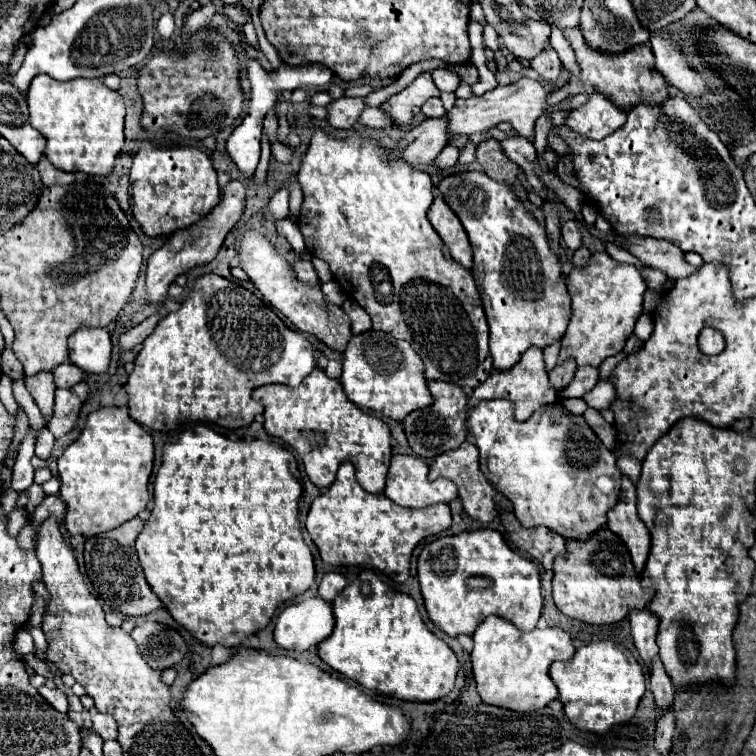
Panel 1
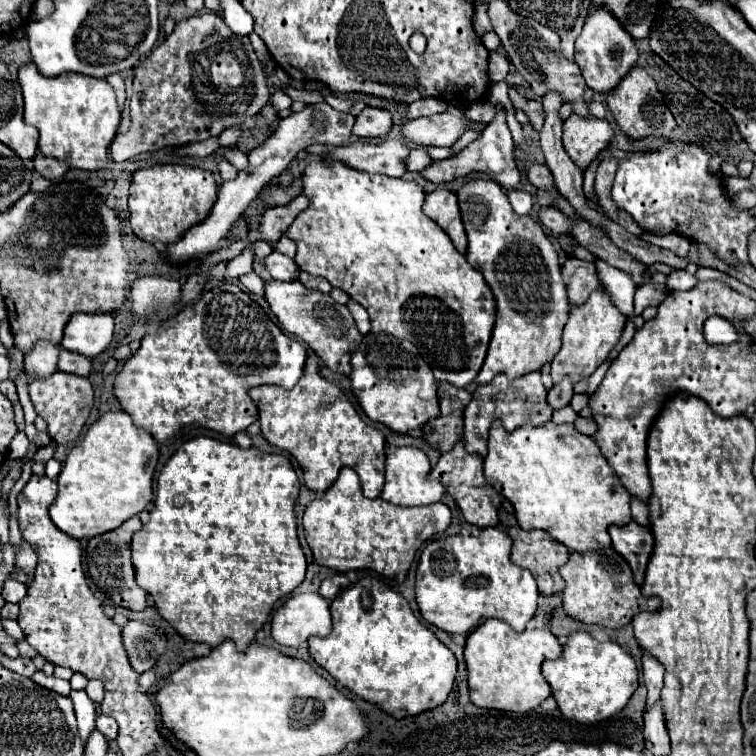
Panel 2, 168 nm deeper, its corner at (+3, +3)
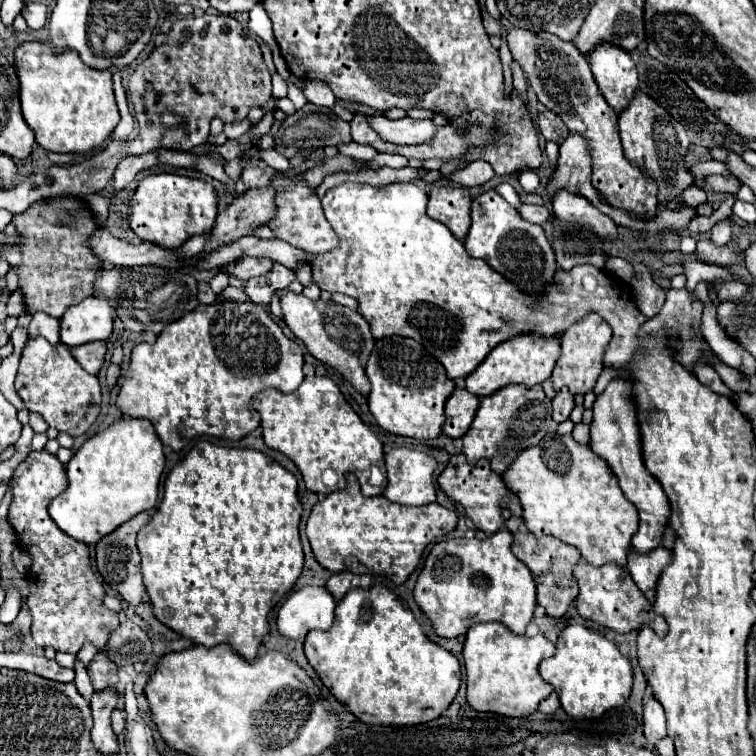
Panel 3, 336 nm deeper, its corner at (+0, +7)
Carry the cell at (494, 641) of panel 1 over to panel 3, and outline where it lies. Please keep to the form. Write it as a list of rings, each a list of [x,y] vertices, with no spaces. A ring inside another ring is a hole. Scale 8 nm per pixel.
[[[476,623],[468,629],[464,641],[464,665],[468,681],[468,703],[476,711],[498,713],[506,717],[528,717],[538,709],[538,703],[546,699],[554,689],[544,683],[538,665],[542,659],[552,657],[554,643],[542,633],[534,637],[514,635],[498,623]]]

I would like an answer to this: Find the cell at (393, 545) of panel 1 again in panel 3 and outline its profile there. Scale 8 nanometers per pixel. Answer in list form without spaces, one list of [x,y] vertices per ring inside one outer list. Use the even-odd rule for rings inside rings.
[[[346,473],[346,487],[340,491],[328,493],[324,499],[320,499],[314,505],[308,517],[308,523],[306,523],[306,535],[310,539],[316,561],[324,569],[332,573],[350,571],[356,575],[364,575],[364,573],[366,575],[388,575],[396,585],[402,585],[410,577],[410,573],[418,567],[426,545],[454,531],[456,525],[458,525],[456,513],[438,503],[430,503],[422,507],[404,507],[404,505],[388,501],[386,497],[364,497],[360,493],[358,479],[352,473]]]

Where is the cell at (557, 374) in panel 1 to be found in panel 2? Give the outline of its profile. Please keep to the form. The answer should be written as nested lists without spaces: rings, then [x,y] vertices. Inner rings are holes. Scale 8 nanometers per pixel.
[[[563,377],[559,385],[553,385],[553,389],[547,393],[547,401],[553,409],[559,409],[561,405],[569,405],[573,397],[573,383],[569,377]]]

